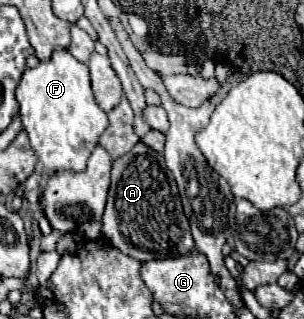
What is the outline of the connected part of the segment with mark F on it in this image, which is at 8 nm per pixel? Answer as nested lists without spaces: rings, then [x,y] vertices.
[[[54,50],[52,58],[36,68],[26,68],[16,88],[20,120],[30,136],[30,146],[38,156],[44,176],[56,170],[84,170],[92,148],[108,126],[106,112],[96,104],[90,88],[88,66],[78,62],[68,50]]]

